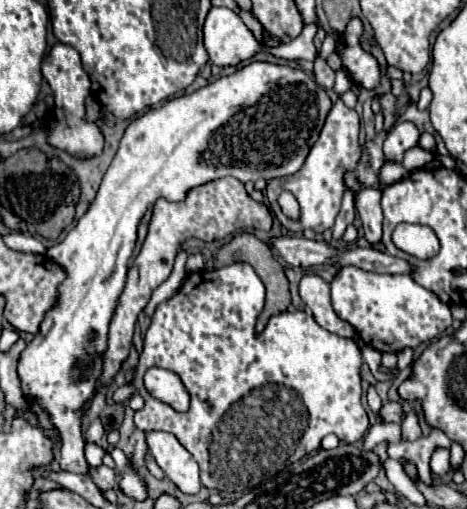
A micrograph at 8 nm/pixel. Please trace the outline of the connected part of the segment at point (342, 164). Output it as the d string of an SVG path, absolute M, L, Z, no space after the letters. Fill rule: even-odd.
M338 98L326 118L326 124L320 132L318 142L310 150L306 164L288 178L276 178L268 182L266 194L270 200L270 208L276 214L276 218L282 222L284 228L292 232L300 232L304 228L314 228L318 234L332 228L336 214L340 212L340 202L344 196L344 170L354 170L360 160L360 144L358 144L358 126L360 118L356 110L350 110L344 106L344 102ZM282 190L288 190L294 194L294 198L300 204L300 216L298 220L288 220L288 216L278 206L278 196Z

